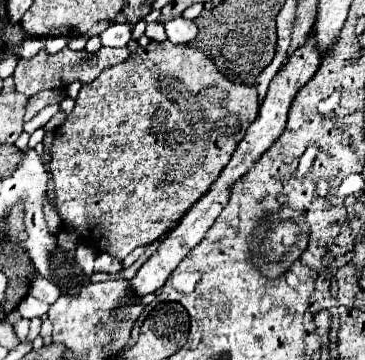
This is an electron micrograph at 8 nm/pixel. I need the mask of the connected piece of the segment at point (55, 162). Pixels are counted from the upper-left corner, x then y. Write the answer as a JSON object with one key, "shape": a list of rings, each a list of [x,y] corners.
{"shape":[[[169,40],[167,42],[149,42],[145,48],[139,46],[137,52],[133,52],[131,58],[127,58],[125,62],[103,70],[97,80],[93,80],[89,86],[81,88],[73,112],[67,114],[65,122],[57,128],[53,148],[51,148],[49,170],[51,170],[53,182],[55,182],[57,212],[63,220],[63,224],[67,226],[67,230],[57,234],[57,242],[59,242],[61,250],[75,252],[77,246],[83,242],[83,244],[91,244],[97,252],[105,250],[111,256],[123,260],[137,246],[147,246],[147,244],[159,240],[161,234],[171,230],[183,218],[183,214],[205,194],[205,190],[209,190],[209,186],[217,180],[221,170],[231,160],[237,144],[245,136],[249,124],[257,118],[257,112],[259,112],[259,100],[257,100],[255,86],[245,86],[245,84],[231,82],[229,78],[225,78],[217,70],[213,60],[203,50],[193,48],[193,46],[173,46]]]}

